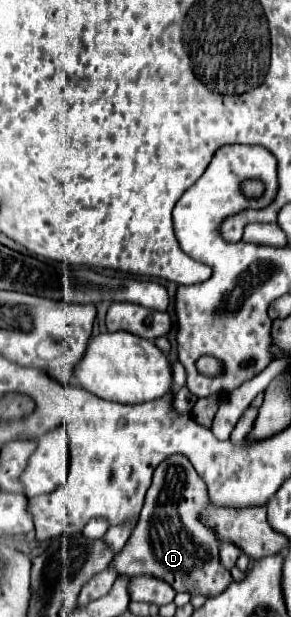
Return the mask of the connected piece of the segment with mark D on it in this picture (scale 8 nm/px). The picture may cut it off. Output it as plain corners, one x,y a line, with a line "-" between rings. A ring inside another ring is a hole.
181,454
169,456
157,466
139,524
125,548
111,560
111,568
129,576
147,574
163,578
177,592
189,592
193,596
221,594
233,582
233,576
219,562
221,542
217,540
215,530
203,524
203,510
207,510
207,504
207,486
195,472
193,464

